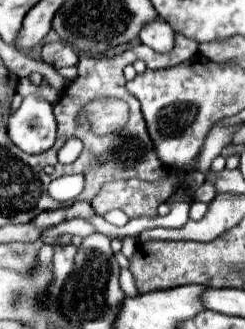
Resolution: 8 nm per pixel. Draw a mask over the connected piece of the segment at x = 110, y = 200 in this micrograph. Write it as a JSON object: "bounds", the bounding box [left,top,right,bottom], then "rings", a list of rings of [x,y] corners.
{"bounds":[93,171,185,217],"rings":[[[171,171],[171,175],[159,183],[147,183],[141,179],[127,179],[107,183],[99,195],[93,199],[93,209],[99,215],[105,215],[111,209],[121,209],[129,217],[157,215],[157,205],[165,203],[173,195],[185,175],[181,171]]]}

